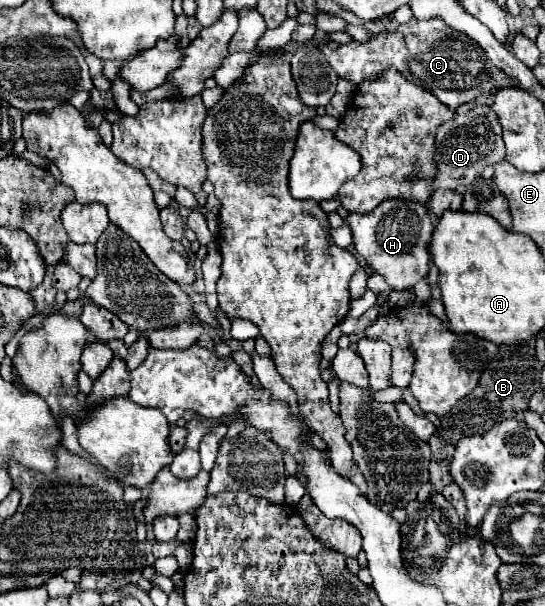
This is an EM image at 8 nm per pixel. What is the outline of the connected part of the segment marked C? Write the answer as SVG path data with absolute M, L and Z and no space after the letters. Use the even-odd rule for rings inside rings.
M410 19L406 25L400 25L398 31L394 33L372 35L368 43L352 41L348 45L340 45L336 51L332 51L330 47L320 49L324 51L328 63L338 73L338 77L350 81L354 87L358 87L362 81L380 77L386 71L386 67L392 65L412 83L430 89L430 93L434 93L450 109L474 101L480 93L488 93L492 87L518 85L514 79L506 77L496 65L488 61L486 53L480 49L478 43L470 41L470 37L464 37L464 33L450 29L440 19L430 21Z

